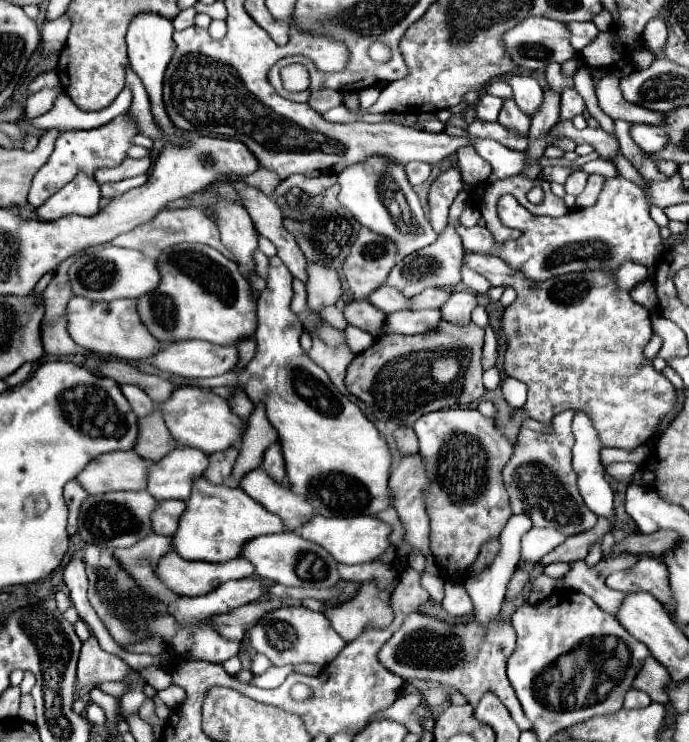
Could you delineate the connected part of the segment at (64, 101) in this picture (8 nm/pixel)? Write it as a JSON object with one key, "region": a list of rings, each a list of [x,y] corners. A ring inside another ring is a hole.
{"region":[[[125,86],[121,90],[121,94],[115,98],[115,102],[99,112],[83,112],[79,110],[65,92],[59,94],[59,98],[55,100],[53,110],[49,110],[47,114],[43,114],[41,118],[29,120],[31,126],[41,128],[41,130],[81,130],[81,128],[97,128],[103,126],[105,122],[111,122],[115,116],[123,114],[127,108],[131,106],[131,90]]]}

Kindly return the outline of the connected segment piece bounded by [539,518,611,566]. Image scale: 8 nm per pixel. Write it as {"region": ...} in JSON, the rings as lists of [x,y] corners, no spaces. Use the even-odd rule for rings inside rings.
{"region":[[[599,518],[597,526],[585,534],[575,534],[575,536],[569,536],[561,546],[557,546],[555,550],[551,550],[549,554],[545,554],[545,558],[539,560],[541,566],[547,566],[547,564],[553,564],[553,562],[573,562],[573,560],[581,560],[587,556],[587,550],[589,546],[599,538],[603,536],[605,532],[609,532],[609,522],[607,518]]]}

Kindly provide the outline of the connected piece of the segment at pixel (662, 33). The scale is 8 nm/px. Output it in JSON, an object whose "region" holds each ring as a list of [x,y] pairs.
{"region":[[[653,18],[647,22],[645,30],[643,30],[643,40],[647,42],[649,48],[661,48],[667,40],[667,26],[661,18]]]}

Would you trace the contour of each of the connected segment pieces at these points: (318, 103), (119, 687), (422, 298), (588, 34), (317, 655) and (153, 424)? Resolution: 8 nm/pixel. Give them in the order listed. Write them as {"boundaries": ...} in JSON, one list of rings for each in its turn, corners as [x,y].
{"boundaries":[[[[315,90],[315,92],[311,92],[311,98],[309,98],[309,106],[313,110],[317,110],[319,114],[323,114],[325,110],[335,108],[339,104],[343,104],[343,94],[337,90]]],[[[123,681],[122,682],[106,682],[101,684],[99,688],[103,692],[117,699],[120,699],[121,696],[123,696],[123,694],[129,689],[129,684]]],[[[429,288],[429,290],[423,290],[421,294],[407,298],[409,310],[439,308],[439,306],[449,298],[449,294],[451,294],[451,292],[447,292],[447,290],[443,290],[443,288]]],[[[569,22],[567,26],[571,32],[571,44],[577,52],[581,52],[599,34],[599,30],[593,26],[593,22]]],[[[285,606],[281,610],[273,610],[265,614],[257,626],[249,630],[251,648],[259,654],[265,654],[275,666],[285,664],[329,664],[343,648],[345,640],[333,630],[327,616],[323,612],[313,612],[303,606]]],[[[155,408],[153,414],[139,418],[139,438],[137,438],[137,446],[133,448],[135,454],[139,454],[141,458],[155,462],[161,460],[167,452],[171,452],[175,448],[175,440],[169,434],[159,408]]]]}

